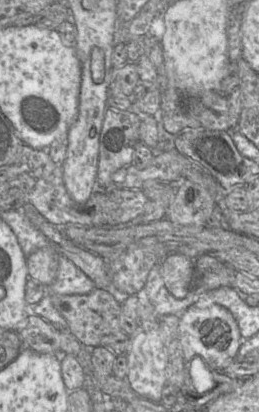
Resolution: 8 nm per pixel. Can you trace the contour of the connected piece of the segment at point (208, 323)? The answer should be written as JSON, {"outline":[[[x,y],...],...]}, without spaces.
{"outline":[[[194,304],[189,306],[179,315],[178,332],[184,357],[183,368],[193,357],[200,357],[210,369],[222,371],[237,357],[243,342],[232,313],[218,304],[206,307],[196,307]]]}

